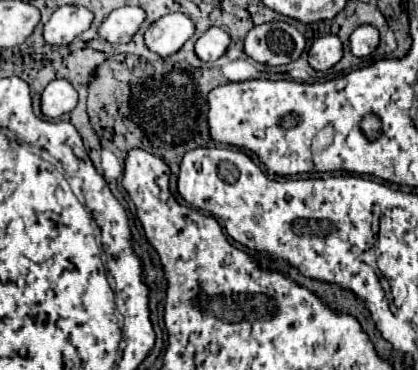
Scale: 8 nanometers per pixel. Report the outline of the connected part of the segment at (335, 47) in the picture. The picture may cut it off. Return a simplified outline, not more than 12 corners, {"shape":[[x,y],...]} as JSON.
{"shape":[[338,36],[318,38],[308,62],[314,70],[328,70],[342,58]]}

